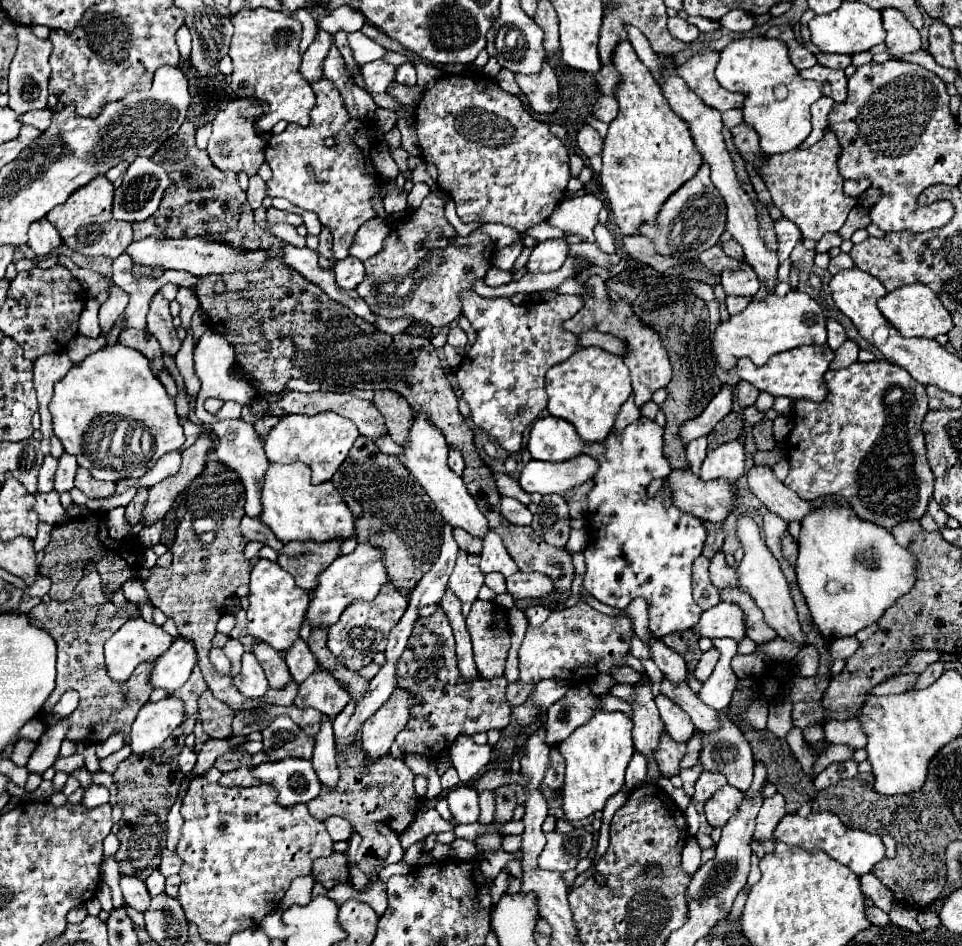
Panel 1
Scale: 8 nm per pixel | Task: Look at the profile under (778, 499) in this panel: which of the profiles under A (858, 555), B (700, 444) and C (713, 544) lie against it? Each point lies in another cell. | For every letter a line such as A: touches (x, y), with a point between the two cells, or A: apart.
A: touches (807, 515)
B: apart
C: apart

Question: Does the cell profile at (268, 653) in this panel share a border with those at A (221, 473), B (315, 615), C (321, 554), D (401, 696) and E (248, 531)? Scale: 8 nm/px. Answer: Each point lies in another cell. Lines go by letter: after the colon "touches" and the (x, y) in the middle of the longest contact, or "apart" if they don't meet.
A: touches (280, 687)
B: apart
C: apart
D: apart
E: apart

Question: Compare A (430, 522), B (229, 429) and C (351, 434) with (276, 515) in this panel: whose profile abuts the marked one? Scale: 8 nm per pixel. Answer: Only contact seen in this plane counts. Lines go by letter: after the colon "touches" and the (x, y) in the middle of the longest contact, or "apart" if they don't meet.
A: touches (345, 504)
B: touches (259, 490)
C: touches (306, 465)

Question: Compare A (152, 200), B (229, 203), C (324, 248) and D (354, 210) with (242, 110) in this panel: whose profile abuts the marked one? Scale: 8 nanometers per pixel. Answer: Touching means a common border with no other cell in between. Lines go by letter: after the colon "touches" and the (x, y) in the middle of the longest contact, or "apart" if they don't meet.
A: apart
B: touches (216, 165)
C: apart
D: touches (264, 151)

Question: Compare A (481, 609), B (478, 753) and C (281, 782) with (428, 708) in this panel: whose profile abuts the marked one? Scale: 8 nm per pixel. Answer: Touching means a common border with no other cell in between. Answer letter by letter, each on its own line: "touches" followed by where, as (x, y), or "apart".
A: touches (490, 679)
B: touches (455, 739)
C: apart

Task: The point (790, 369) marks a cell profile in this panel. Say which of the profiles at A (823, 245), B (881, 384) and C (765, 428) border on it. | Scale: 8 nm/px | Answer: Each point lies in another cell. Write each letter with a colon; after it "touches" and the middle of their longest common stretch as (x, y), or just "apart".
A: apart
B: touches (824, 385)
C: apart

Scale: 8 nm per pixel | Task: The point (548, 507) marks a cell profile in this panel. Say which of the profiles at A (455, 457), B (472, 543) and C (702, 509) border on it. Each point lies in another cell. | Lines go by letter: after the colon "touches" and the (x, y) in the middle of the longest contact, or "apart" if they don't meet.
A: apart
B: apart
C: apart

